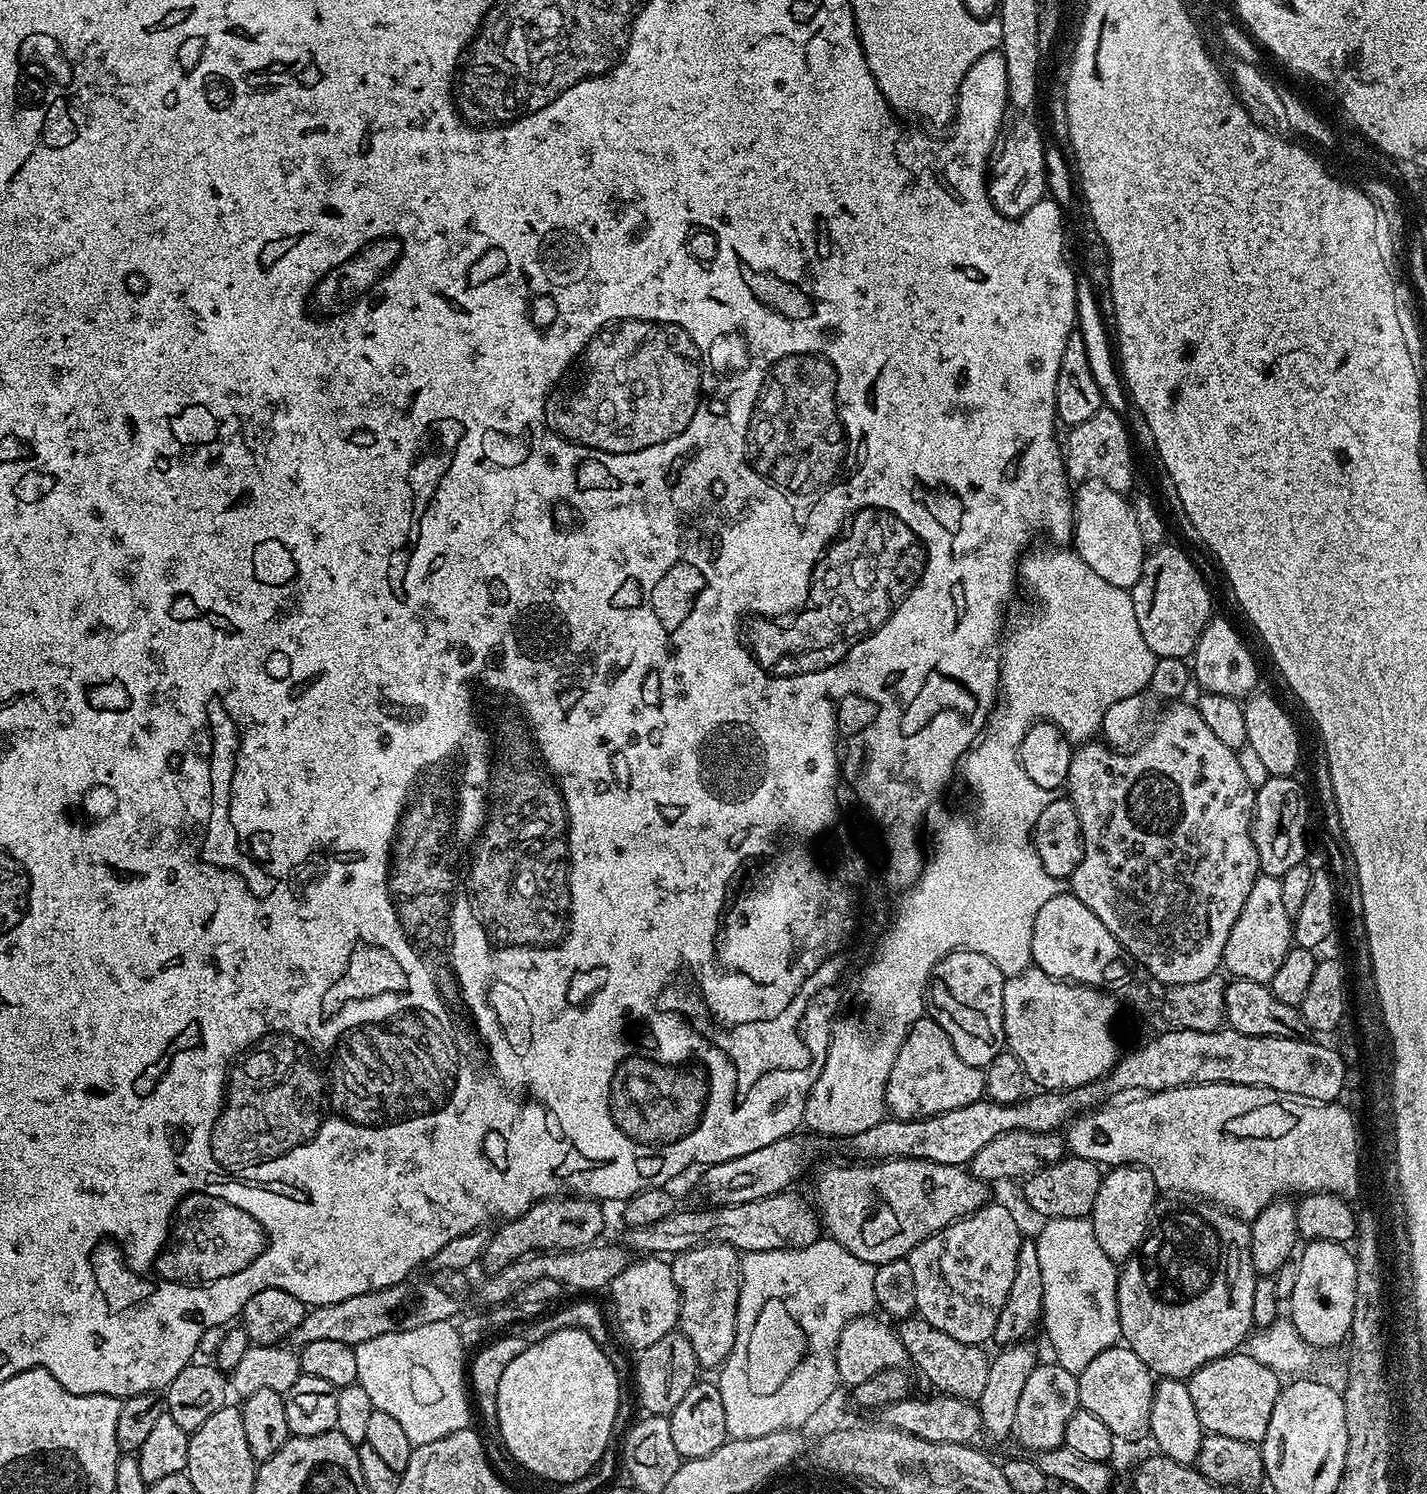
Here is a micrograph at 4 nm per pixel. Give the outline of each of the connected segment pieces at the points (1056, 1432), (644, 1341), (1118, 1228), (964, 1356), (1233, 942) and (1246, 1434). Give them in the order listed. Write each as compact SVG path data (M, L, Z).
M1055 1362L1037 1363L1034 1374L1030 1374L1022 1395L1018 1397L1015 1439L1020 1439L1032 1454L1059 1448L1064 1443L1066 1424L1080 1407L1077 1373L1066 1370Z
M640 1258L637 1262L630 1262L622 1274L618 1274L611 1282L612 1308L616 1311L614 1324L620 1327L620 1332L633 1344L636 1350L646 1346L654 1346L658 1338L666 1338L680 1323L680 1291L674 1282L672 1265L664 1258Z
M1138 1164L1112 1166L1103 1173L1090 1219L1094 1226L1094 1238L1098 1238L1098 1246L1102 1246L1106 1258L1113 1260L1116 1265L1124 1265L1139 1253L1153 1223L1152 1203L1156 1196L1158 1189L1154 1174Z
M909 1318L899 1321L898 1335L902 1346L908 1354L908 1360L916 1363L916 1368L933 1384L937 1393L953 1396L959 1400L979 1401L982 1390L986 1386L986 1377L990 1375L988 1365L990 1363L989 1353L984 1353L985 1349L979 1344L967 1344L958 1342L958 1338L950 1338L950 1334L930 1326L922 1318Z
M1257 876L1254 886L1250 886L1250 895L1242 905L1242 914L1238 914L1238 922L1234 922L1230 938L1226 938L1223 971L1237 980L1271 985L1274 974L1278 974L1278 966L1282 966L1286 954L1294 946L1293 919L1293 916L1286 914L1286 906L1282 903L1280 877Z
M1237 1350L1229 1356L1214 1358L1214 1362L1188 1377L1186 1383L1205 1433L1226 1434L1226 1438L1242 1438L1242 1442L1254 1445L1263 1441L1282 1387L1282 1376L1278 1372L1256 1361L1247 1351Z

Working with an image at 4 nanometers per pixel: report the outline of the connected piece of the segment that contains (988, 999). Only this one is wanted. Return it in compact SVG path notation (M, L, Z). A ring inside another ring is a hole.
M964 952L961 964L955 964L955 959L949 958L943 961L944 972L952 976L952 985L944 992L944 1009L938 1013L938 1019L943 1024L946 1034L954 1042L954 1050L958 1050L958 1058L962 1062L970 1062L970 1066L987 1069L994 1058L998 1058L1000 1052L1005 1051L1004 1038L1004 1011L1002 1010L1002 994L1004 993L1005 974L990 962L988 956L980 952Z

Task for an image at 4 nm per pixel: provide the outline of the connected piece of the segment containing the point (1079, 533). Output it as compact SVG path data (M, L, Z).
M1103 480L1081 481L1074 492L1074 550L1100 578L1119 588L1131 590L1142 574L1148 550L1142 542L1135 505Z

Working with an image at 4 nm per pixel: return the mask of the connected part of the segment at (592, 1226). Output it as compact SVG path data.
M549 1196L530 1206L521 1216L501 1223L501 1228L489 1237L488 1245L482 1257L482 1268L485 1273L491 1274L510 1266L514 1261L521 1260L523 1256L543 1254L546 1252L572 1252L576 1248L587 1248L601 1239L600 1231L604 1228L604 1212L601 1201L586 1196Z

